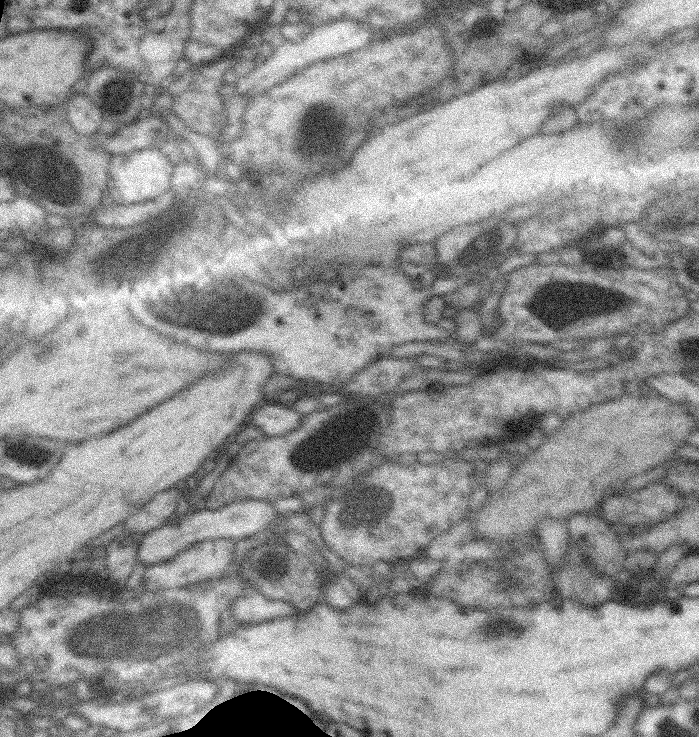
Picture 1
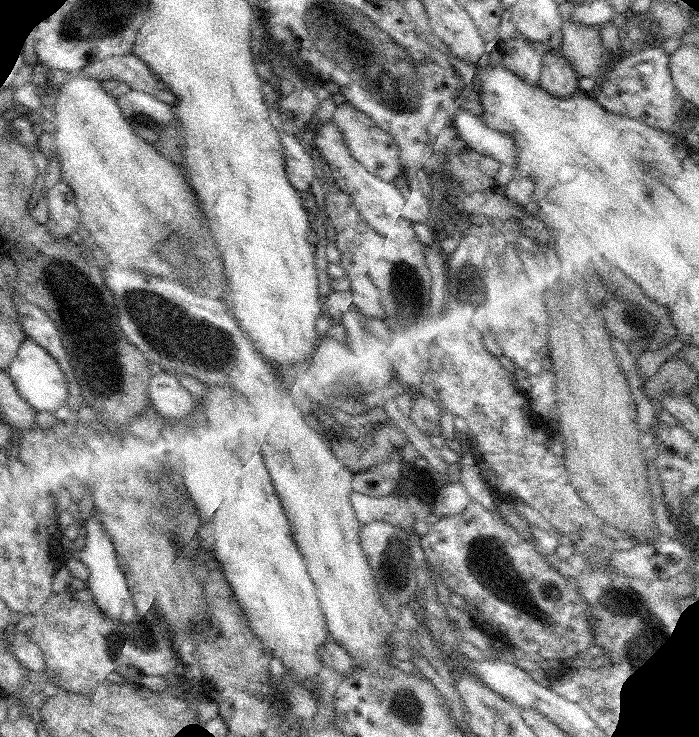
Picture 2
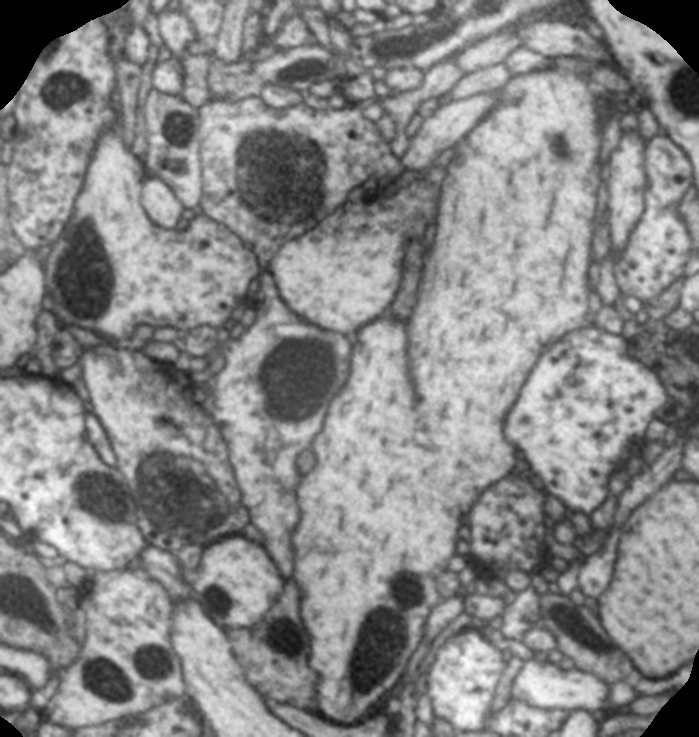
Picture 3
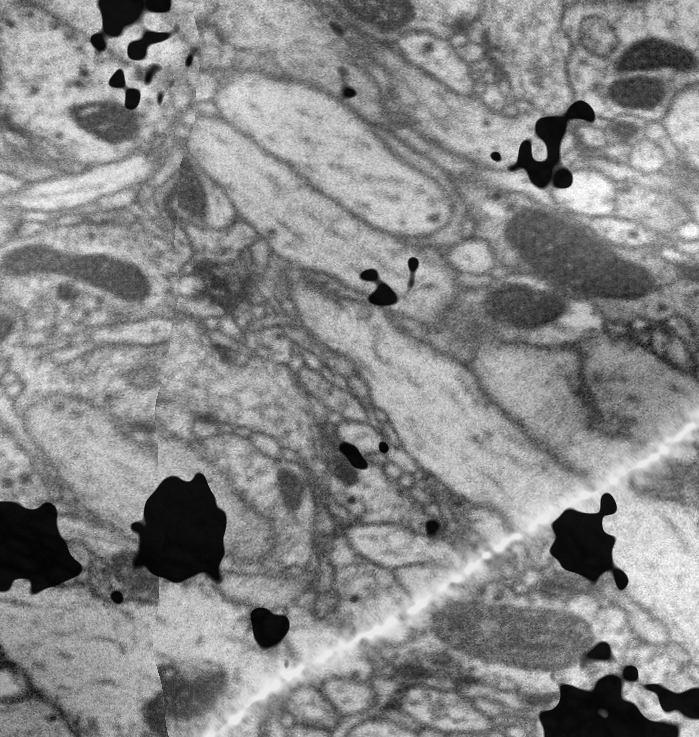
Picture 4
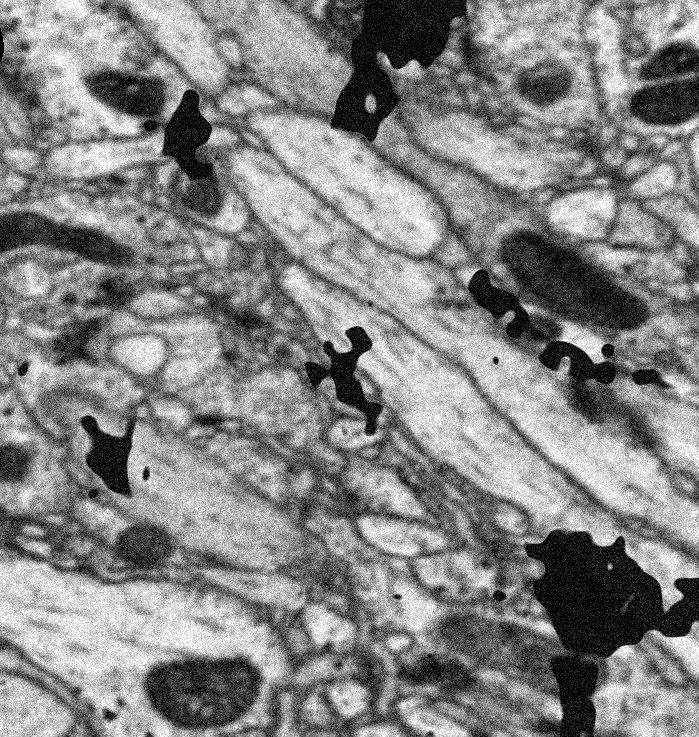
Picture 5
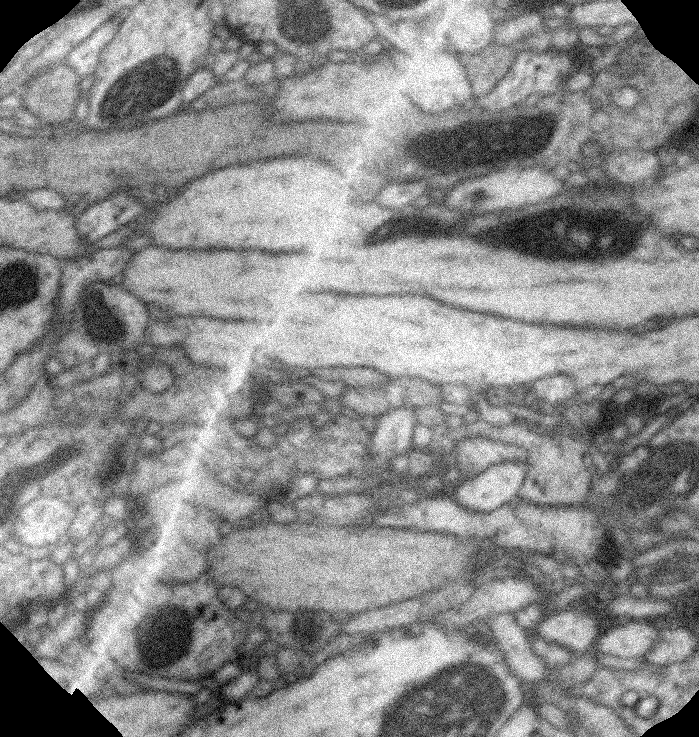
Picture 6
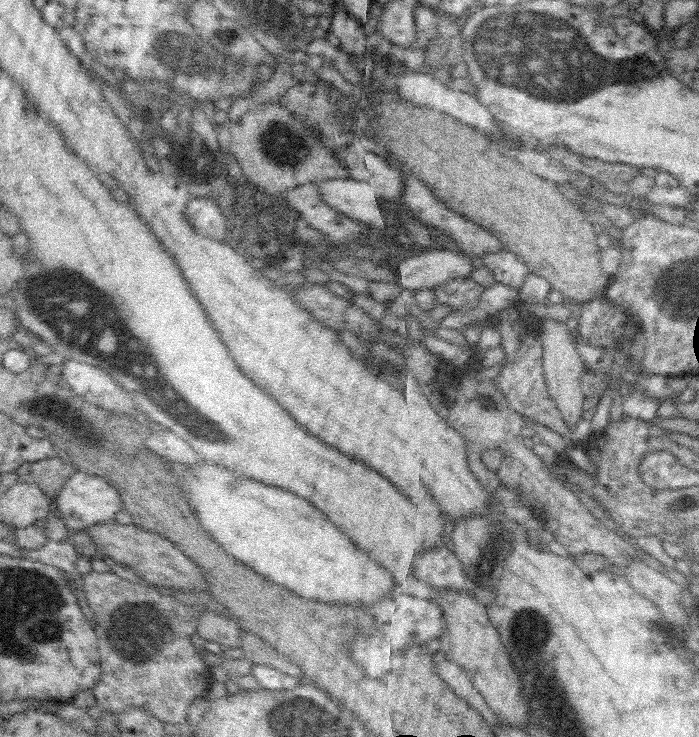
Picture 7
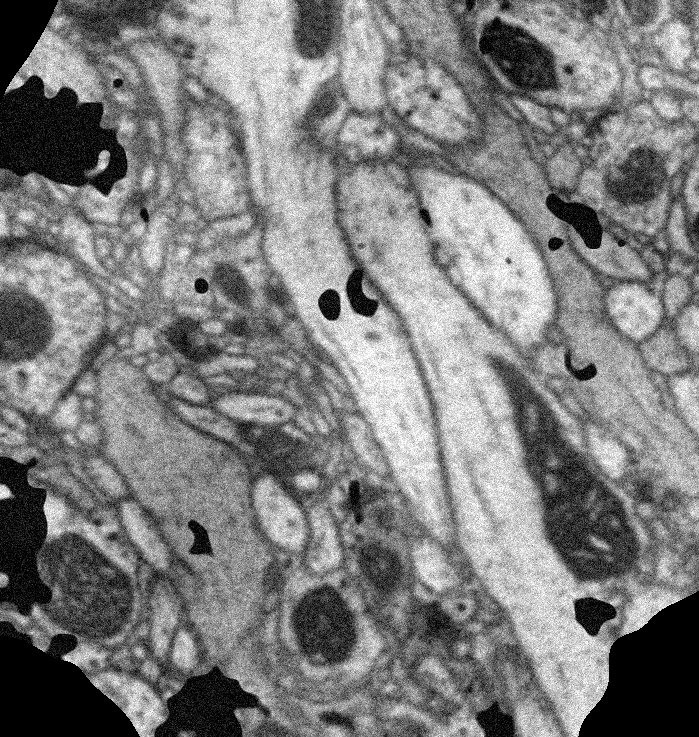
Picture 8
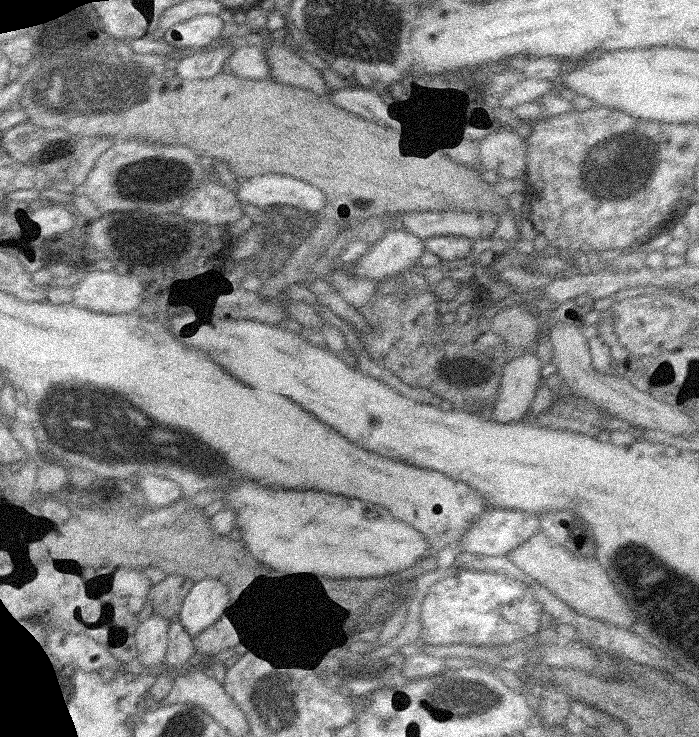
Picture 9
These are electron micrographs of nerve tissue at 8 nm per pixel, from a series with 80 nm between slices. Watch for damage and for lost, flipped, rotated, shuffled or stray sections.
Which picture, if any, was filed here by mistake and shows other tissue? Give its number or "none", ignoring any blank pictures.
3

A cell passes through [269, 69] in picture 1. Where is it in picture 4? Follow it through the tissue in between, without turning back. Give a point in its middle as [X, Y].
[437, 57]

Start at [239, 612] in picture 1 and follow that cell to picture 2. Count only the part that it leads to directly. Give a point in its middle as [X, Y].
[493, 143]

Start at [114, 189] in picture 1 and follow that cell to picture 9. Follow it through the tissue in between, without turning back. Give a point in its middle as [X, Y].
[205, 602]

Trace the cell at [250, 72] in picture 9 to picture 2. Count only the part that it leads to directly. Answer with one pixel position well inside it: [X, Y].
[521, 59]

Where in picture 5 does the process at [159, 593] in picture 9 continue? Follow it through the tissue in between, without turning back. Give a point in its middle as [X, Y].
[631, 227]

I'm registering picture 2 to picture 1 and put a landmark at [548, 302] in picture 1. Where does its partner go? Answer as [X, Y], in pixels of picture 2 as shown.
[477, 552]

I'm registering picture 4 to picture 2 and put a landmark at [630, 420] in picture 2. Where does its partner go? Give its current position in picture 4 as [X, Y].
[73, 483]

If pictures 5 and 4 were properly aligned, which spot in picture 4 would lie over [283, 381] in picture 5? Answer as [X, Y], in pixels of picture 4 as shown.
[275, 381]

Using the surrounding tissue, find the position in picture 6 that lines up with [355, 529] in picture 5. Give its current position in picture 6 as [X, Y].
[470, 502]

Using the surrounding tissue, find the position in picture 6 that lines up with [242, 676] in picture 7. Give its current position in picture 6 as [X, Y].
[216, 63]

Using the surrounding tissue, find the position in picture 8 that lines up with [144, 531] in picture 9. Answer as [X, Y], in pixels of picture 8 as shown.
[648, 439]

